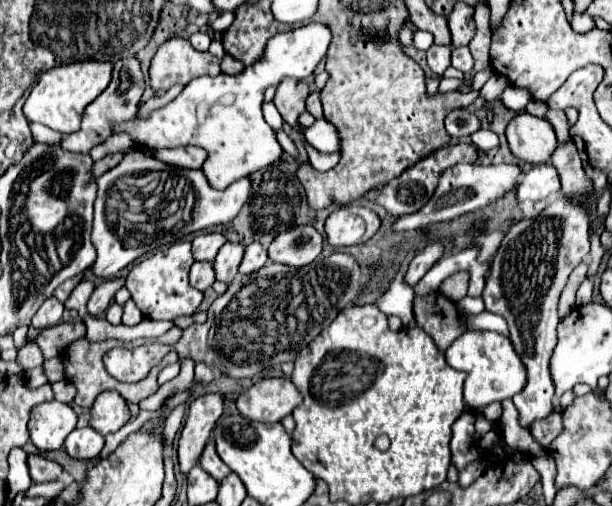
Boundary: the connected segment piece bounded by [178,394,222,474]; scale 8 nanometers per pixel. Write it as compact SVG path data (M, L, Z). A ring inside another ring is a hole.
M202 394L190 402L188 418L178 442L180 472L188 474L200 460L216 420L222 416L222 396Z

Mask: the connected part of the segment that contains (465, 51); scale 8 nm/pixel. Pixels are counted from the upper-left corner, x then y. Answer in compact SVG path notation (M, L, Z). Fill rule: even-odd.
M454 48L452 50L452 66L462 70L464 74L474 70L474 58L470 54L470 48Z

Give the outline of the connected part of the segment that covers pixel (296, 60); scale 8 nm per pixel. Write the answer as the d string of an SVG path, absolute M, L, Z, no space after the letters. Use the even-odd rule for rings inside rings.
M316 22L288 32L278 32L266 42L262 56L254 64L246 66L238 76L218 74L214 78L194 78L170 104L154 110L150 118L134 116L132 120L114 124L112 132L130 134L136 146L178 148L192 144L204 148L208 152L208 160L202 164L202 172L212 188L224 190L238 178L280 160L282 148L276 140L276 132L262 118L264 90L268 86L278 86L284 78L310 78L318 62L324 58L328 44L328 26Z

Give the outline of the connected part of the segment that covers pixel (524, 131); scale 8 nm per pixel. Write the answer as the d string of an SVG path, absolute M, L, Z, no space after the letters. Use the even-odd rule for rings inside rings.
M520 112L508 122L506 138L512 154L530 164L546 162L558 146L552 124L528 112Z

